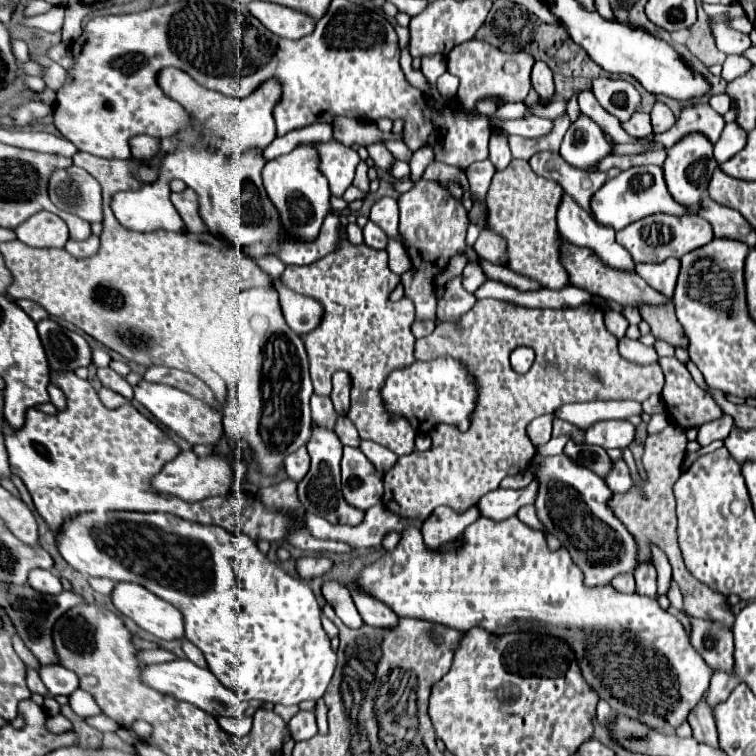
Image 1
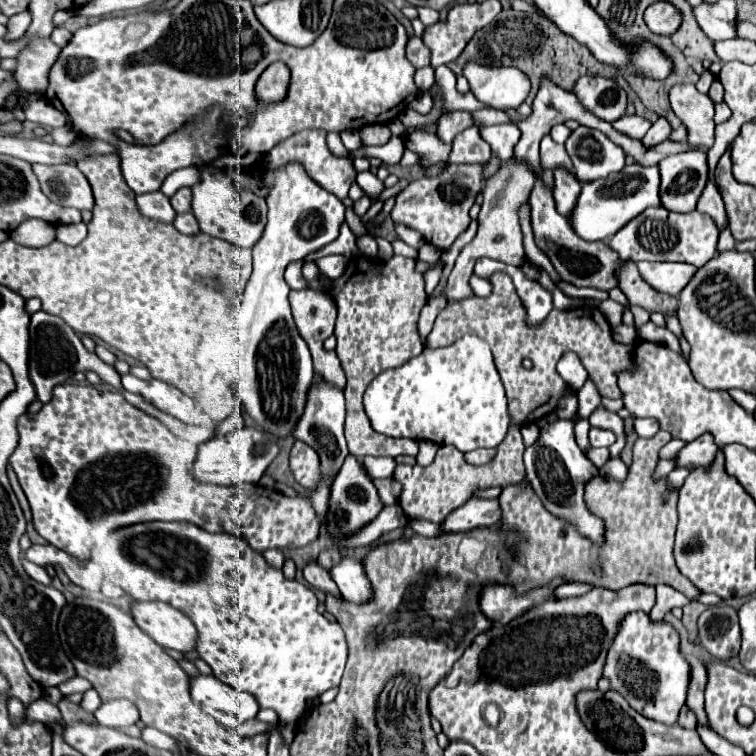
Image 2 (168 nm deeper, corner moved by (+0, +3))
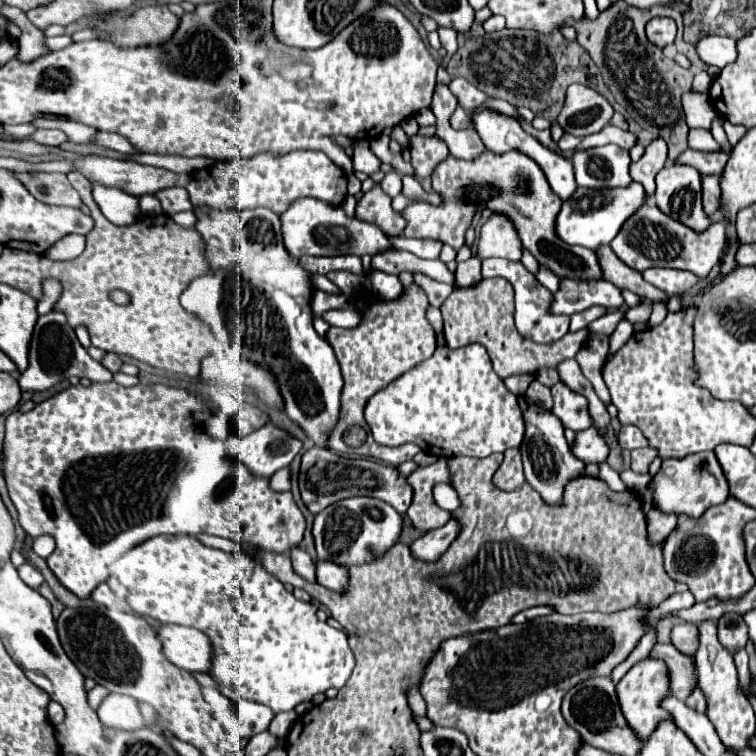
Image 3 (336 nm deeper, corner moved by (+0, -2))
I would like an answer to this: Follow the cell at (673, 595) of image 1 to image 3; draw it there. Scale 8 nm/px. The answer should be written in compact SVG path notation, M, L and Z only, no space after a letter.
M725 613L717 621L717 637L719 637L719 643L731 655L735 655L739 649L743 649L747 639L749 639L747 637L747 625L745 625L743 617L737 613Z

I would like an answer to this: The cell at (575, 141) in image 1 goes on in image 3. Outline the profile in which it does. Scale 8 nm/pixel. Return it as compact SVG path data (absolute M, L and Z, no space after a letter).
M603 145L573 151L571 163L577 173L579 187L623 187L631 183L629 151L617 145Z

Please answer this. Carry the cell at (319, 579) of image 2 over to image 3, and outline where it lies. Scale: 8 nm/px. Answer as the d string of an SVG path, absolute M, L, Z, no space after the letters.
M299 547L291 549L291 563L293 563L293 569L295 573L299 573L303 579L315 583L317 581L317 575L315 575L315 563L313 559Z

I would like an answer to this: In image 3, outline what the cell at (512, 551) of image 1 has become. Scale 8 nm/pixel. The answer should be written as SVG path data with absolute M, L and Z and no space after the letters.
M645 657L643 661L635 663L625 677L617 683L617 697L623 709L623 715L627 717L627 723L639 733L639 737L649 737L661 721L671 721L671 713L661 707L663 699L671 695L671 679L669 669L661 659Z

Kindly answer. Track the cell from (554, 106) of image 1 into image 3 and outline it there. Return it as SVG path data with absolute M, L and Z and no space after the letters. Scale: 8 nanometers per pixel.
M689 129L689 147L697 151L719 151L719 145L705 129Z

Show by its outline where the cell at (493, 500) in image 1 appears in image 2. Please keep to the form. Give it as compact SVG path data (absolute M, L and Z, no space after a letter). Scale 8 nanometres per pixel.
M471 498L443 520L443 534L457 534L479 526L491 526L499 518L501 518L501 508L497 498L495 500Z

